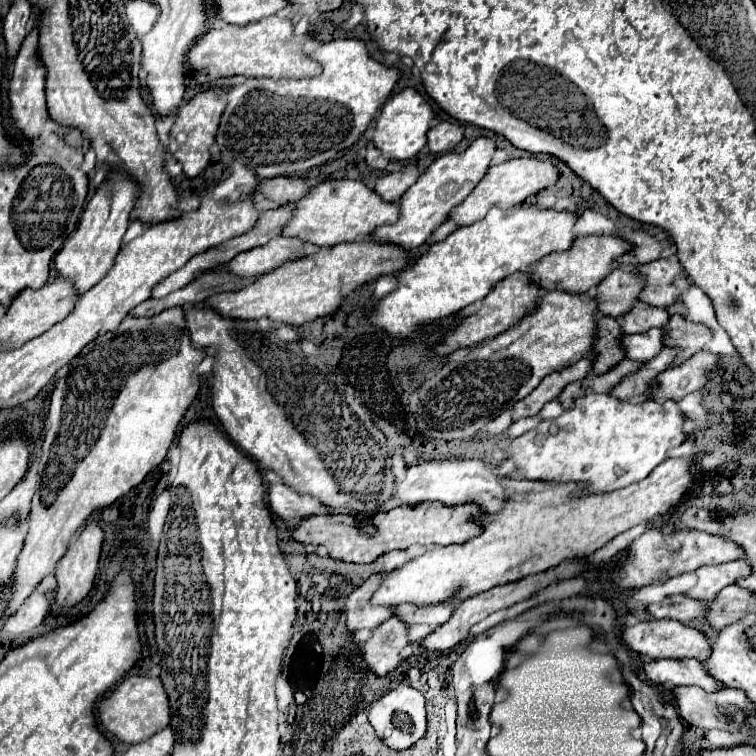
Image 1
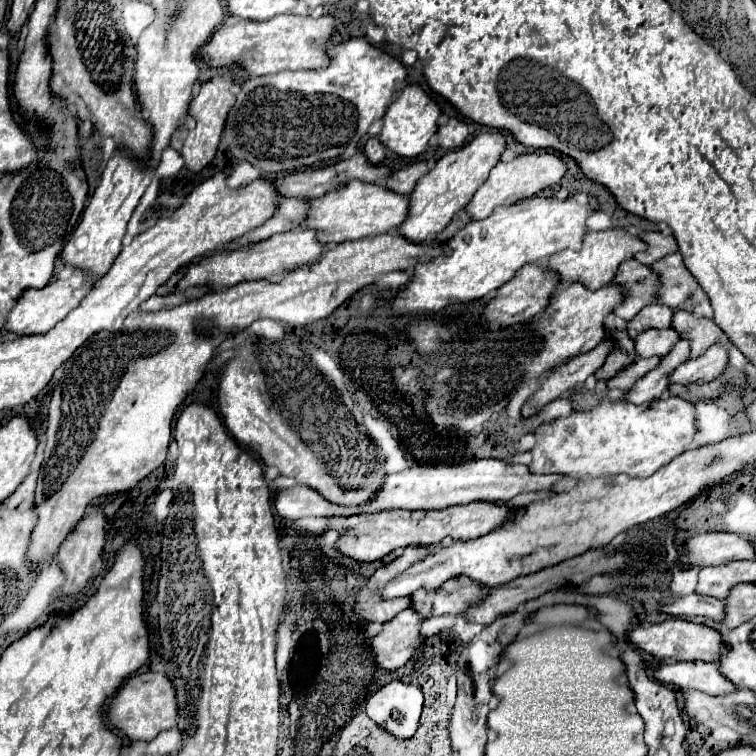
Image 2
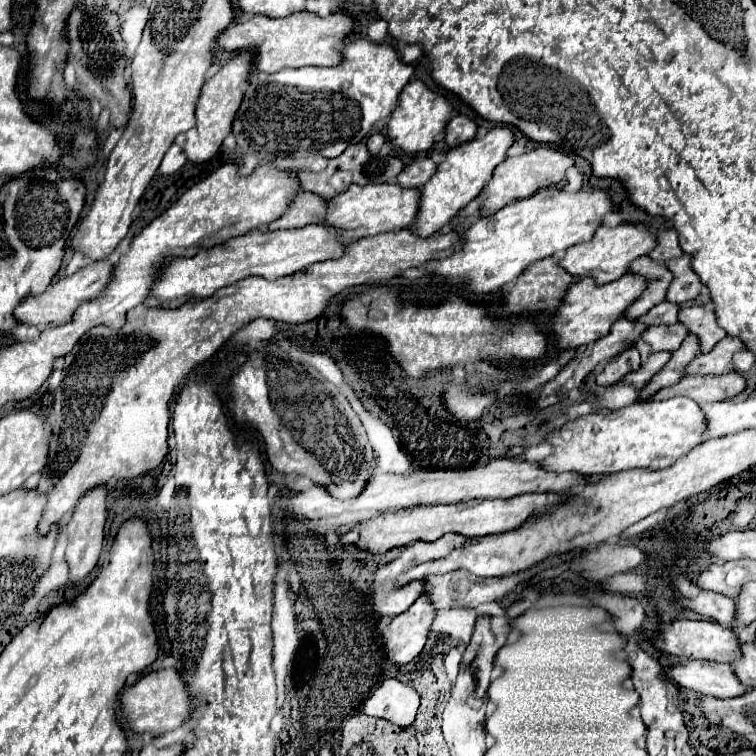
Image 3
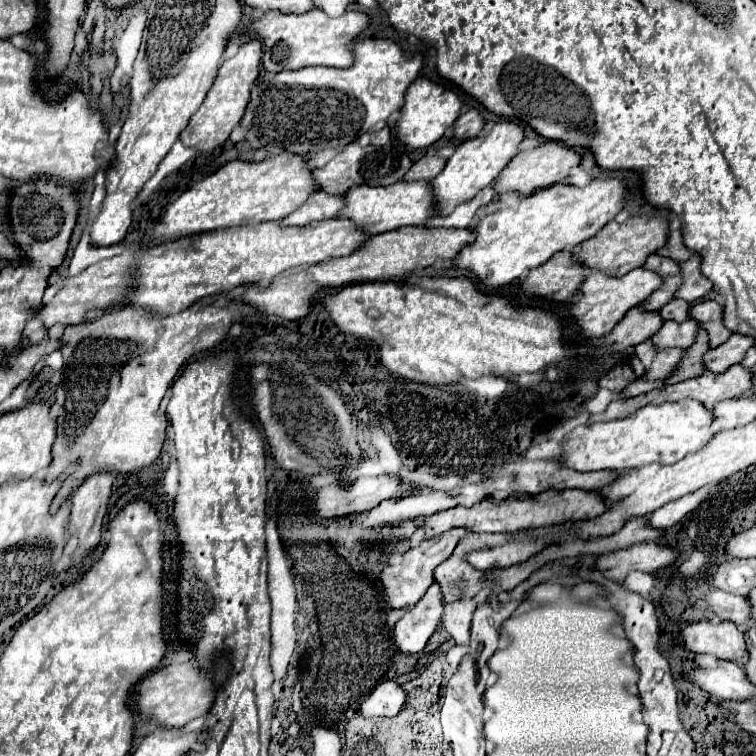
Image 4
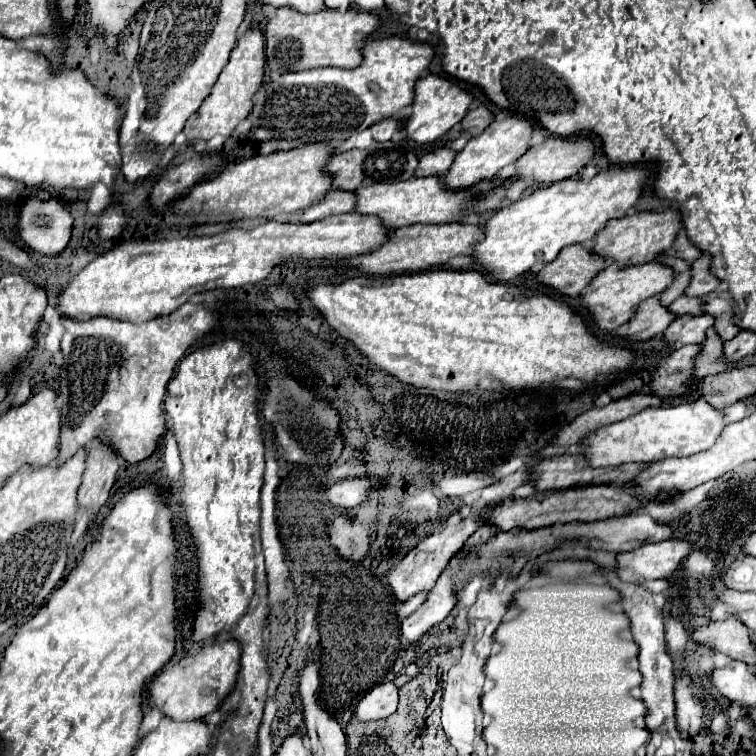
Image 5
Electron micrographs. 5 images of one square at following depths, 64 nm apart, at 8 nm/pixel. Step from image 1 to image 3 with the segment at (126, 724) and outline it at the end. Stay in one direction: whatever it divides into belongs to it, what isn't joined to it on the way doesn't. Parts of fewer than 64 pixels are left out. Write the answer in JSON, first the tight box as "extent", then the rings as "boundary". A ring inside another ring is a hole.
{"extent":[119,668,190,736],"boundary":[[[166,668],[158,672],[144,674],[136,680],[136,684],[127,687],[121,694],[119,704],[122,706],[121,716],[130,724],[130,730],[136,734],[150,732],[152,736],[160,736],[162,732],[174,730],[184,724],[190,716],[190,696],[184,692],[184,682],[176,670]]]}

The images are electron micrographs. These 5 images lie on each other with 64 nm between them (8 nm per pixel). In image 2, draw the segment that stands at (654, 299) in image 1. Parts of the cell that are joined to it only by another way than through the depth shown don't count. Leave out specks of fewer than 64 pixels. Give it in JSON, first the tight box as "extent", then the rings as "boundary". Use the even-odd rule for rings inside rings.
{"extent":[652,252,698,308],"boundary":[[[678,252],[672,256],[666,256],[664,260],[658,260],[656,264],[652,264],[652,268],[656,268],[660,276],[664,276],[664,284],[660,284],[658,304],[678,308],[698,288],[698,282],[690,276]]]}

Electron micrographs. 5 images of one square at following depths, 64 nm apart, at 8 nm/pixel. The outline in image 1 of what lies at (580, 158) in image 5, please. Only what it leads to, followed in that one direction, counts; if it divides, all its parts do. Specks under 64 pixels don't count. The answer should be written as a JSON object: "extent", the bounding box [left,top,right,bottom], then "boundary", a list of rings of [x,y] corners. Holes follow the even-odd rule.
{"extent":[448,158,558,226],"boundary":[[[538,158],[508,160],[504,164],[488,168],[488,172],[484,174],[484,180],[480,180],[480,184],[466,196],[464,202],[456,206],[456,210],[452,210],[452,216],[448,216],[448,220],[452,220],[458,226],[474,224],[476,220],[482,220],[492,206],[508,210],[510,206],[522,204],[528,196],[534,196],[542,188],[552,186],[556,180],[558,180],[558,172],[550,160],[538,160]]]}

